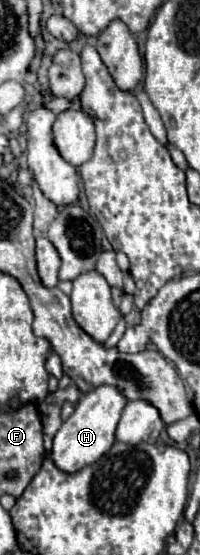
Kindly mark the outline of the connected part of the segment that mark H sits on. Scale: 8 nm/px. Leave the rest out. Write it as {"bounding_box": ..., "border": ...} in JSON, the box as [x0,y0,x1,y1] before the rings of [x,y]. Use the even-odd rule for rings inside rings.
{"bounding_box":[52,386,128,472],"border":[[[98,386],[82,394],[80,400],[76,402],[74,414],[62,424],[62,428],[54,436],[52,460],[56,462],[56,466],[64,472],[76,472],[82,466],[92,464],[102,454],[106,454],[116,442],[116,428],[126,404],[128,404],[128,398],[116,386]]]}

